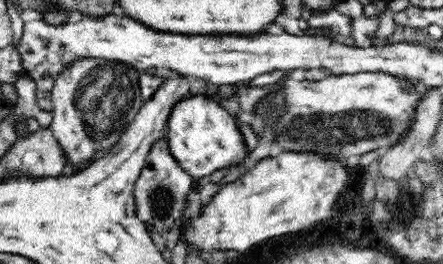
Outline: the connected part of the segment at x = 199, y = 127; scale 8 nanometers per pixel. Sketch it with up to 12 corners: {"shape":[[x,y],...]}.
{"shape":[[206,95],[173,107],[164,133],[195,180],[249,151],[234,117]]}

